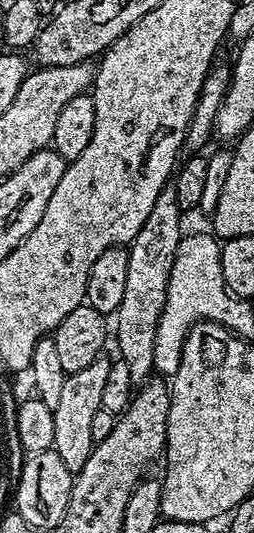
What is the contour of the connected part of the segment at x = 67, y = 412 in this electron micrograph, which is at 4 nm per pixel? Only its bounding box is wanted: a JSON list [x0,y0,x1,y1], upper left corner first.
[52,357,110,473]

